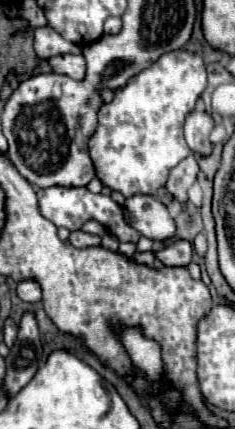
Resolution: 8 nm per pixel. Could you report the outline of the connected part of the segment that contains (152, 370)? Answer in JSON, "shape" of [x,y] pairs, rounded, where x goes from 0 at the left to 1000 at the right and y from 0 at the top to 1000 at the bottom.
{"shape":[[[532,765],[506,779],[523,807],[540,811],[566,848],[626,872],[643,890],[677,890],[694,876],[694,839],[685,839],[685,811],[660,793],[634,793],[600,779],[591,765]]]}

